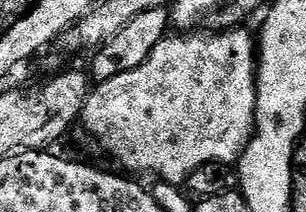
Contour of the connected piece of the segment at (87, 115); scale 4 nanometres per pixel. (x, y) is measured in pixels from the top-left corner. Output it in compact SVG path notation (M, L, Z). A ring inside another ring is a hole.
M237 28L235 30L221 30L219 32L203 32L204 34L192 34L189 38L175 38L169 36L150 52L146 64L134 68L134 72L122 72L122 76L114 76L110 80L99 83L89 93L84 101L84 113L82 115L82 127L117 162L125 171L137 170L140 174L153 174L156 178L161 178L164 182L176 186L187 183L188 178L202 164L211 162L227 162L229 164L239 163L244 149L252 140L252 132L256 128L256 76L258 73L258 42L248 31L248 28Z

